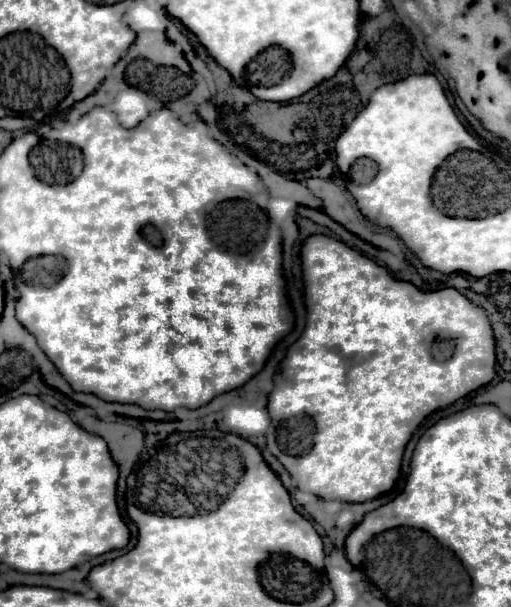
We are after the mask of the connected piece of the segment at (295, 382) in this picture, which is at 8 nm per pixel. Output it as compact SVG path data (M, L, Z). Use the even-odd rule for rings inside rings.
M312 234L304 240L300 248L300 260L302 260L302 280L304 280L304 304L306 304L306 328L302 336L288 348L284 360L280 362L278 370L274 372L274 388L268 394L268 414L274 422L276 428L276 440L282 450L282 454L290 456L294 464L284 464L292 476L292 480L298 482L298 488L302 492L312 492L322 500L340 500L340 502L366 502L372 500L384 492L388 492L398 474L400 474L400 464L402 464L402 452L414 434L414 430L420 426L420 422L430 416L434 410L448 406L456 402L458 398L470 394L472 390L478 390L480 386L488 384L494 376L494 338L492 338L492 328L486 318L486 312L472 304L466 296L462 296L456 288L444 288L436 292L422 292L414 284L400 282L388 274L386 268L378 266L370 258L362 256L360 252L348 248L344 242L324 236L324 234ZM434 344L450 344L452 354L436 358L434 356Z

